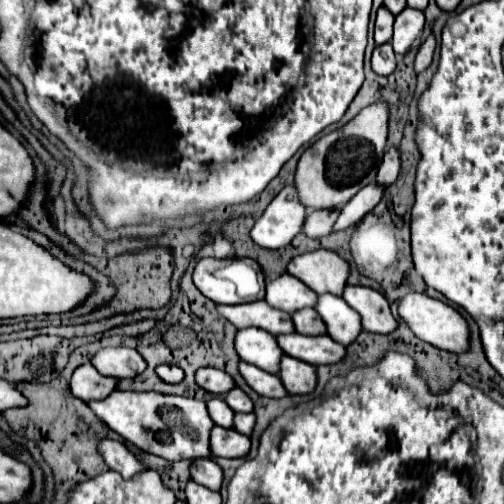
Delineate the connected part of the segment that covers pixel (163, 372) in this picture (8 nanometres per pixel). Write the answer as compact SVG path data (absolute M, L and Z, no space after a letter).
M160 364L160 368L156 366L156 374L164 380L164 382L170 382L170 384L176 384L184 378L184 372L176 366L170 366L170 364Z

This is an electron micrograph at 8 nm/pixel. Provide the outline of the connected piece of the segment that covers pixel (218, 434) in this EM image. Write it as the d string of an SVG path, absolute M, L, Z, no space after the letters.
M214 426L210 432L210 450L214 456L240 458L240 456L248 454L250 438L232 430L232 428Z

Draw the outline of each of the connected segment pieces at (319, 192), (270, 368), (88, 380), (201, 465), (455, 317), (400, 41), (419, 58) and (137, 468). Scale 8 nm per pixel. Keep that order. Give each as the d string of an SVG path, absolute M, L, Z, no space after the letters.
M372 104L364 108L342 128L322 136L298 160L294 186L298 190L300 204L312 210L342 208L354 194L376 180L378 166L382 162L388 136L388 108L384 104Z
M242 328L236 332L236 352L240 356L240 360L248 362L248 364L254 364L270 374L276 374L278 372L278 364L280 364L280 356L284 354L282 348L276 344L276 338L272 334L268 334L266 330L262 328Z
M82 364L74 370L70 380L70 390L76 398L88 402L88 400L102 400L116 388L116 378L100 376L92 364Z
M196 458L190 466L190 476L194 482L210 488L220 490L222 484L222 468L212 458Z
M410 292L408 296L404 296L400 300L398 314L410 326L414 336L418 336L420 340L424 340L424 342L428 342L440 350L464 352L468 348L468 324L466 324L466 320L452 306L430 298L428 294Z
M412 8L400 12L400 16L396 16L394 22L394 38L392 38L394 52L400 56L410 52L410 48L418 44L422 30L424 30L424 12Z
M428 36L428 38L422 42L422 46L418 48L418 52L416 52L416 60L414 60L414 70L416 70L416 74L424 72L424 70L430 66L432 56L434 56L434 48L436 48L436 40L434 40L434 36Z
M104 438L104 440L98 440L98 452L100 456L104 458L104 462L108 464L110 470L116 470L120 472L124 478L132 478L136 472L144 472L146 466L142 466L132 452L128 452L128 448L118 442L118 440L110 440L110 438Z

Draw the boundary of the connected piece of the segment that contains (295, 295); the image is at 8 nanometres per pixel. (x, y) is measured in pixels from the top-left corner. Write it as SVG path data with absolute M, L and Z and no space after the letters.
M282 274L276 280L266 282L266 298L264 300L272 308L292 314L300 308L314 306L316 296L318 294L312 288L308 288L304 282L300 282L298 278L290 276L290 274Z

